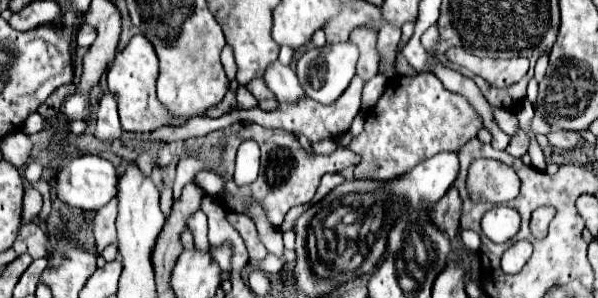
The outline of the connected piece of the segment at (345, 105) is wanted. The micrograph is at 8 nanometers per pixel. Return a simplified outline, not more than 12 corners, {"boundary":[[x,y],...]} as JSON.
{"boundary":[[353,77],[331,105],[311,97],[249,109],[263,127],[303,133],[309,141],[337,137],[361,109],[365,81]]}

